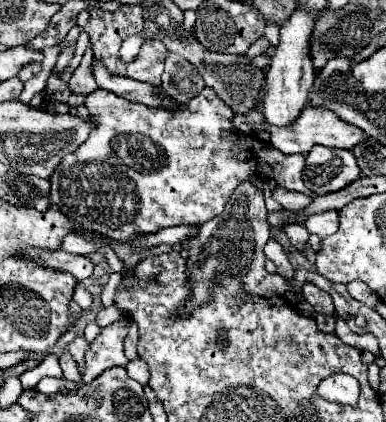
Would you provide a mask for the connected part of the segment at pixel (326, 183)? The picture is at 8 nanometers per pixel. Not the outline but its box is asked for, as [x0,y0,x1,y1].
[302,145,360,195]

